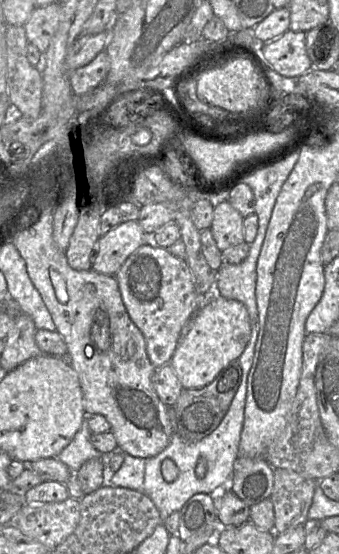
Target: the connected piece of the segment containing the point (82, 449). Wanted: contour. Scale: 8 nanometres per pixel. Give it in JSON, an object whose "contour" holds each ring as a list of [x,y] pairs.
{"contour":[[[85,418],[72,441],[56,456],[71,472],[76,473],[89,459],[101,458],[105,463],[109,455],[104,455],[94,448],[91,442],[92,432]]]}

